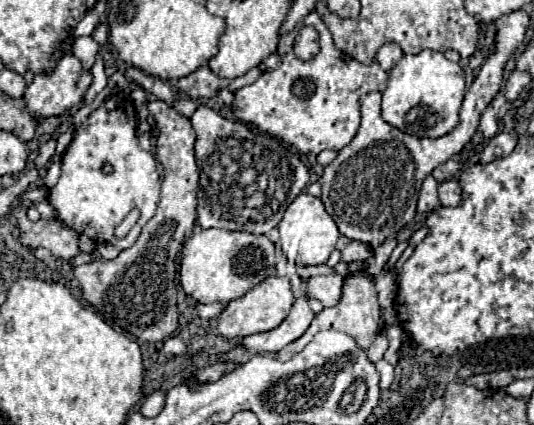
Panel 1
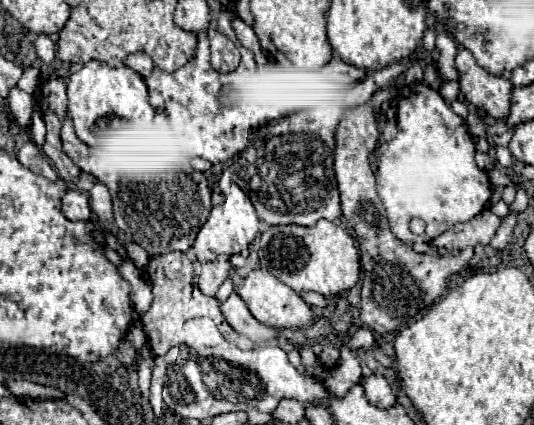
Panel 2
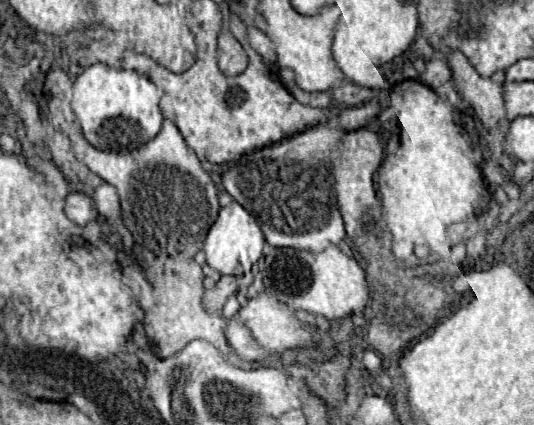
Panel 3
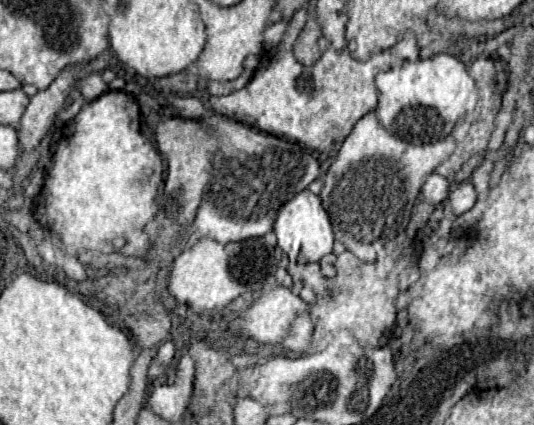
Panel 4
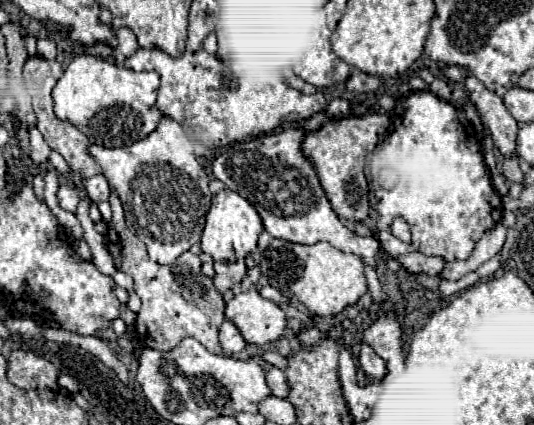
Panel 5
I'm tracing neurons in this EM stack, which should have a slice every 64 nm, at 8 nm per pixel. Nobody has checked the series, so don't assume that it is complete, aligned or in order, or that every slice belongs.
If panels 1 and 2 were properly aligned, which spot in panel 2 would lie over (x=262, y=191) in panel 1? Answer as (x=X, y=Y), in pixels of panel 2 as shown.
(x=273, y=181)

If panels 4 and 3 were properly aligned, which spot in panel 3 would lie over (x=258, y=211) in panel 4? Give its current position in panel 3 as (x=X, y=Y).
(x=281, y=222)

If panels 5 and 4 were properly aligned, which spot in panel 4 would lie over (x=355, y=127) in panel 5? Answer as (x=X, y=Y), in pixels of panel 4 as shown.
(x=178, y=127)

